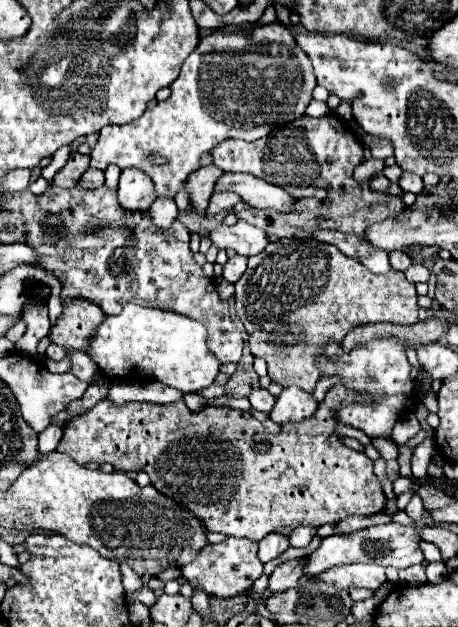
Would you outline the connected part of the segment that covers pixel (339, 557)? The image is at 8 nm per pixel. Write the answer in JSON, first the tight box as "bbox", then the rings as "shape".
{"bbox":[303,522,425,576],"shape":[[[395,522],[383,524],[383,526],[371,526],[359,532],[353,532],[349,536],[329,536],[321,540],[321,546],[311,552],[305,560],[303,572],[309,576],[315,576],[319,572],[325,572],[329,566],[335,564],[353,564],[353,562],[373,562],[379,566],[395,566],[395,568],[407,568],[407,566],[415,566],[421,564],[423,552],[419,548],[419,532],[417,528],[425,526],[423,522],[415,522],[413,526],[401,526]]]}

